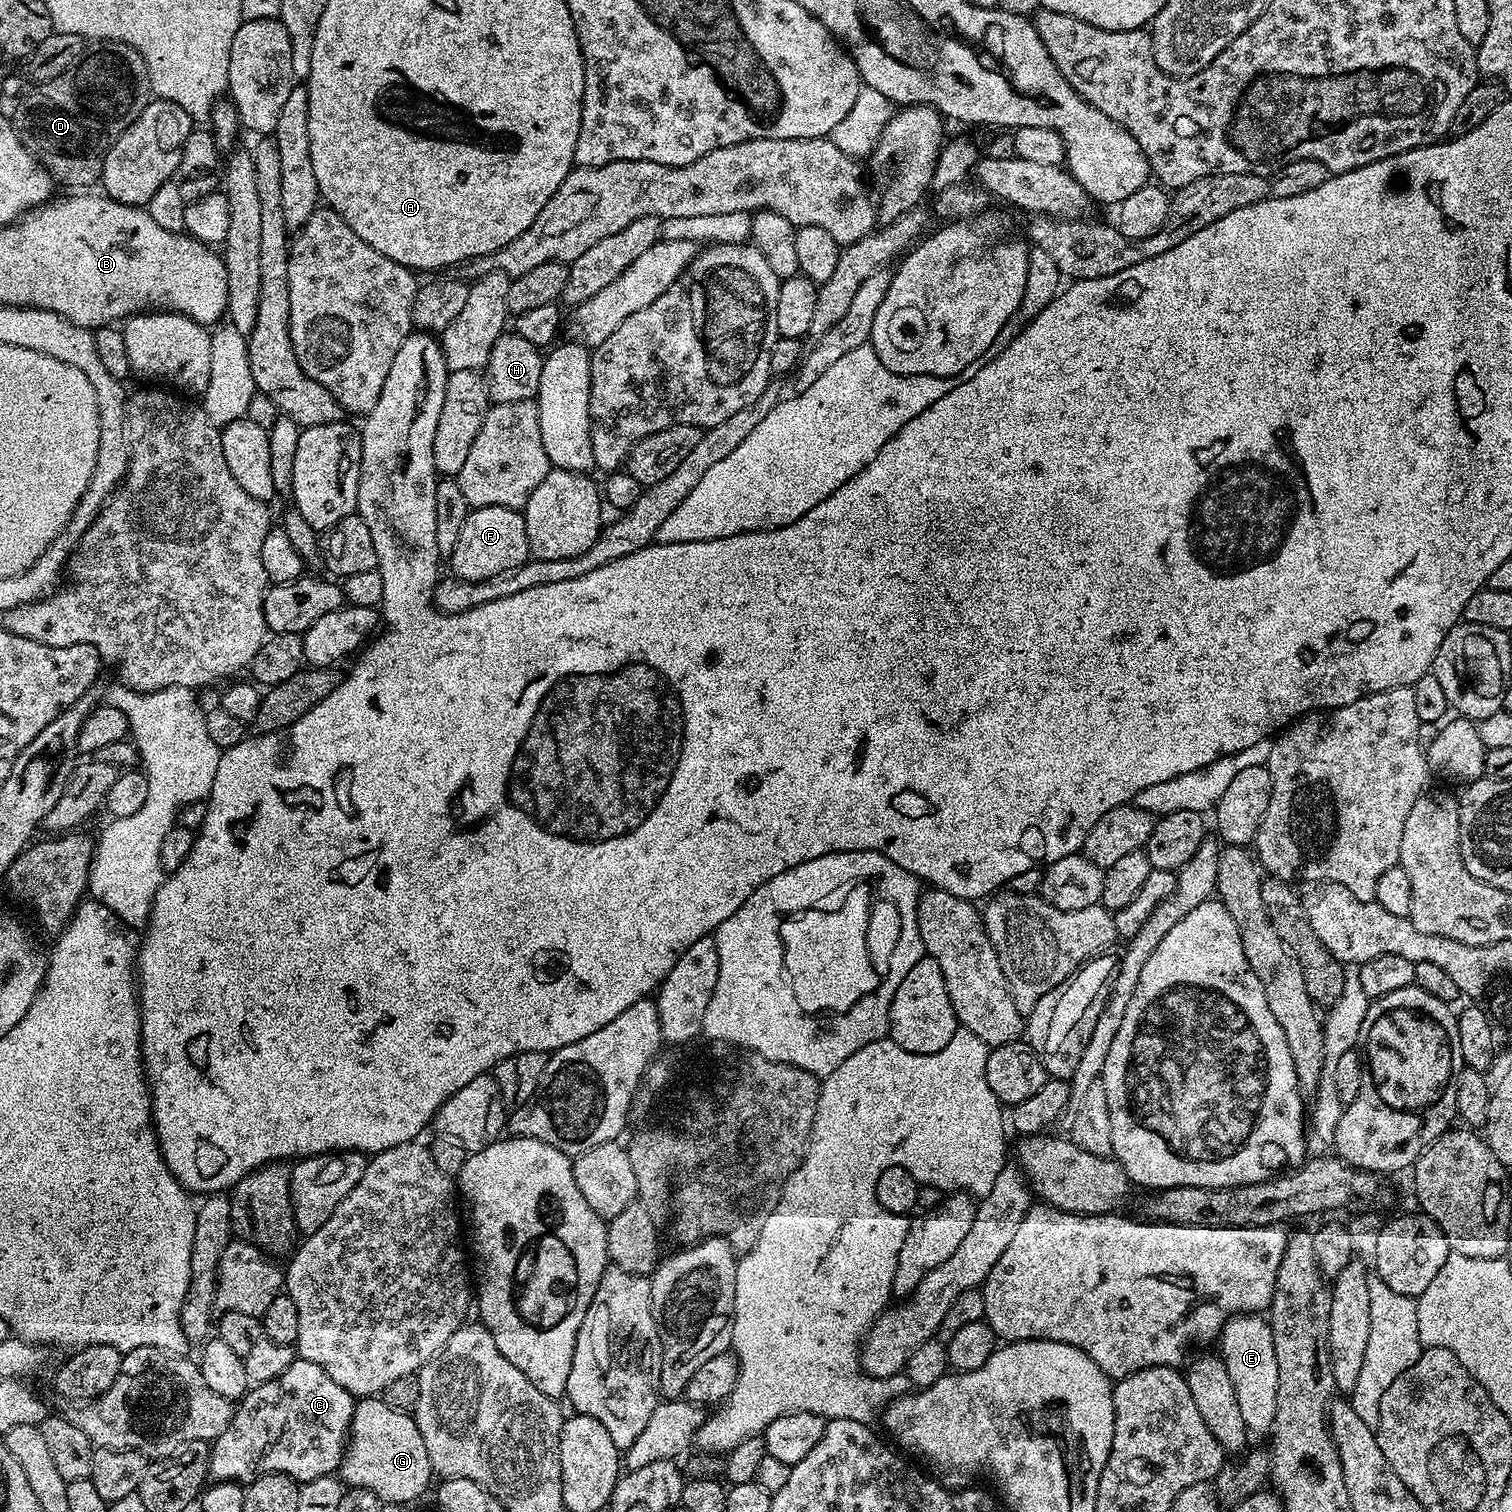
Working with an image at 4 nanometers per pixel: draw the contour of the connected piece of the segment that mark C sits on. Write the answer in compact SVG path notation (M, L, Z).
M297 1358L286 1370L282 1370L282 1374L278 1374L278 1378L270 1378L270 1382L262 1382L262 1386L257 1388L249 1387L248 1393L238 1401L232 1414L230 1426L226 1426L226 1430L222 1430L218 1439L211 1441L208 1453L208 1475L213 1481L234 1480L245 1486L266 1474L286 1474L300 1484L310 1482L314 1478L331 1476L339 1469L340 1459L344 1456L344 1450L348 1443L348 1427L352 1425L352 1415L355 1409L356 1400L353 1396L346 1390L342 1390L342 1386L338 1386L338 1382L334 1382L334 1378L330 1378L330 1374L326 1374L326 1370L322 1370L322 1366L314 1366L314 1362L306 1362Z

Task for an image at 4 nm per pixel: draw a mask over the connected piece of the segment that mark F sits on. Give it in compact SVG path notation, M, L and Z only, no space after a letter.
M486 506L469 511L462 523L458 542L450 555L451 575L458 580L482 582L513 572L530 559L523 511L506 506Z

